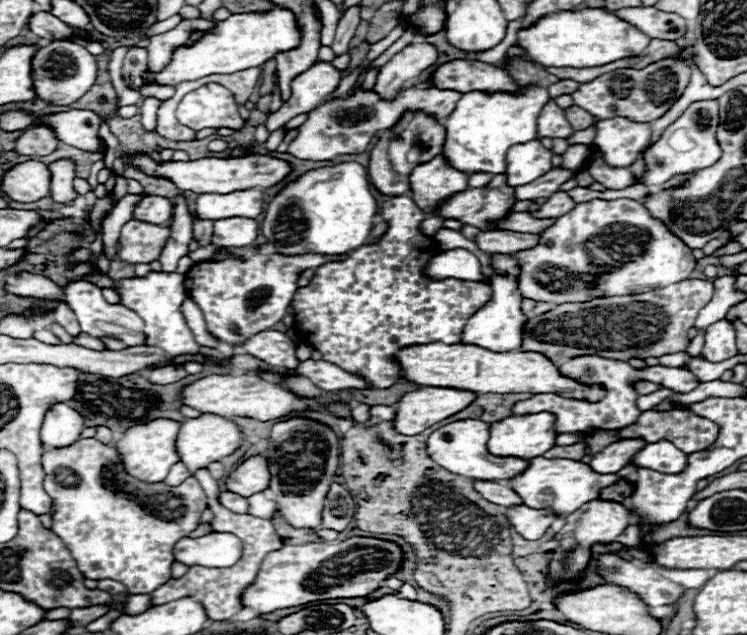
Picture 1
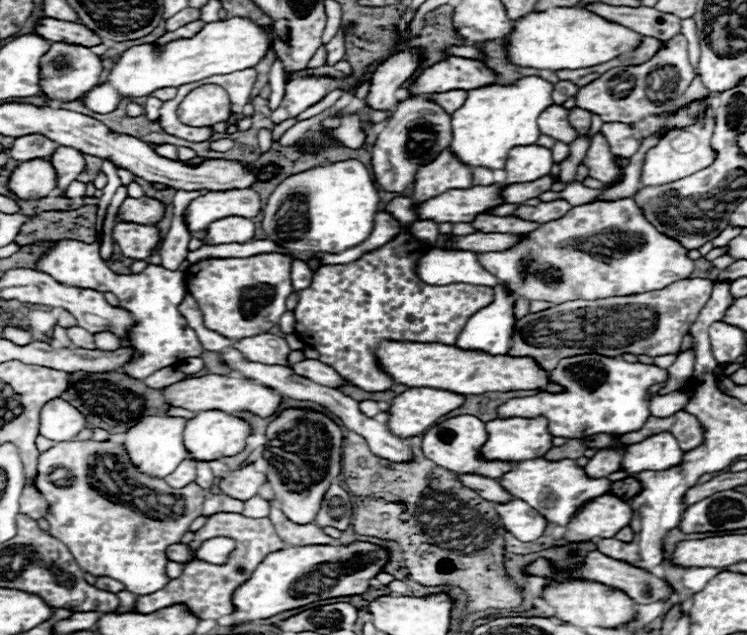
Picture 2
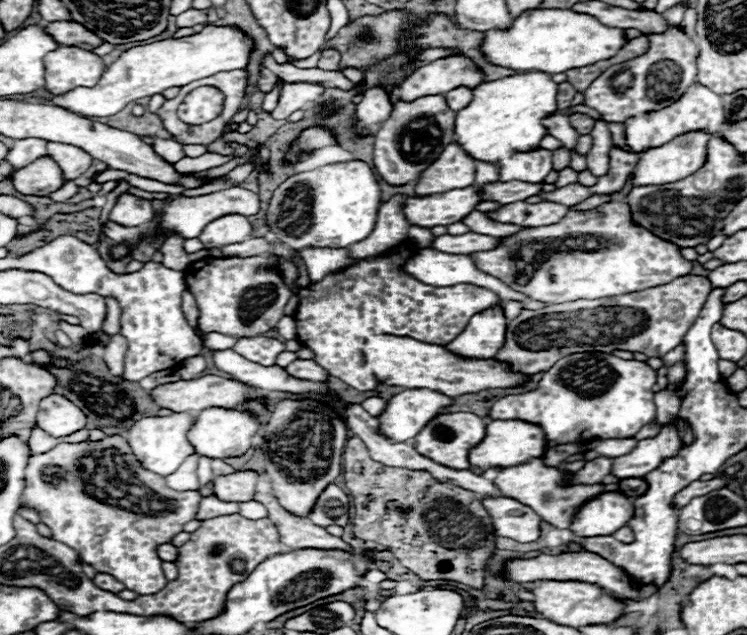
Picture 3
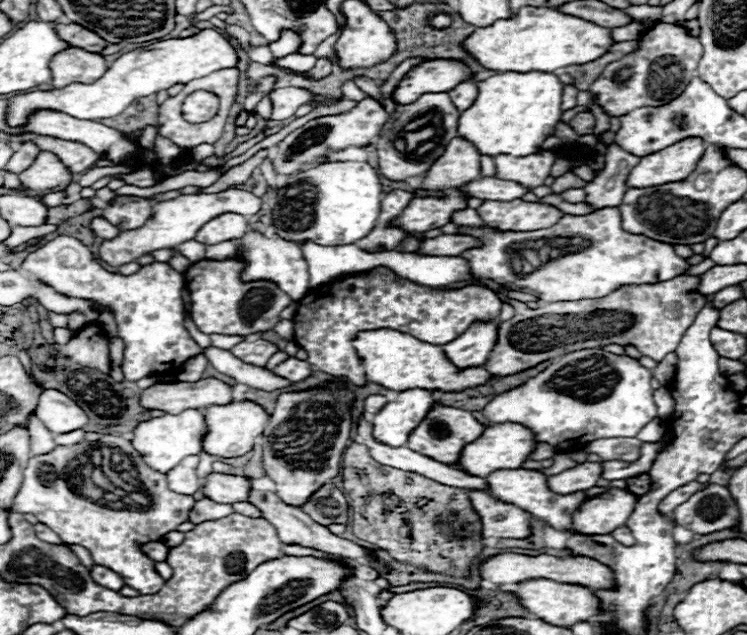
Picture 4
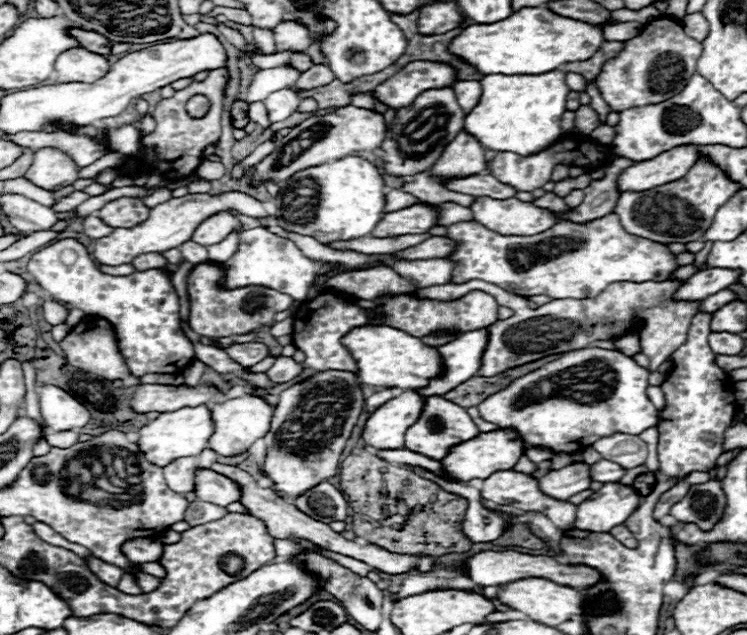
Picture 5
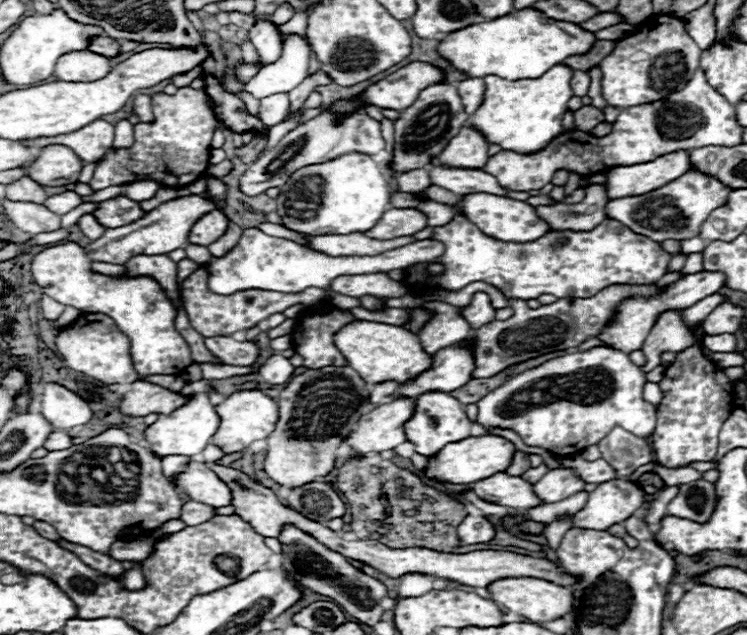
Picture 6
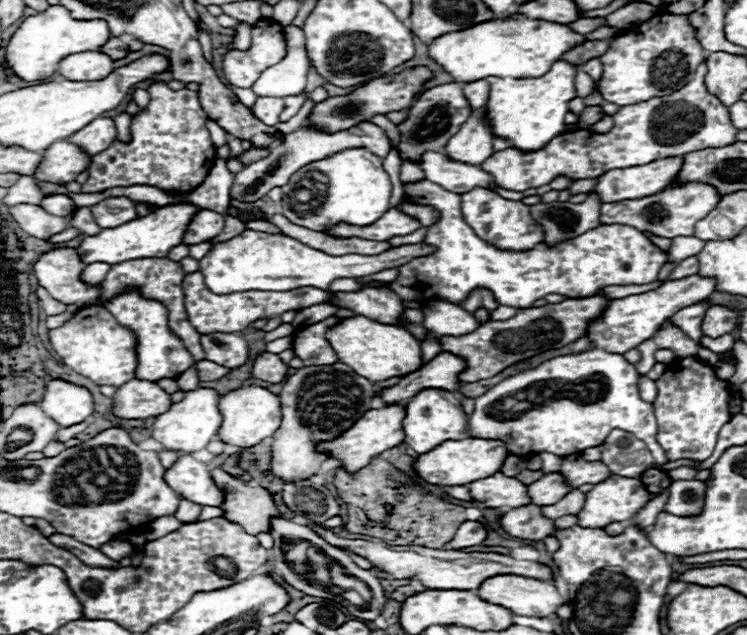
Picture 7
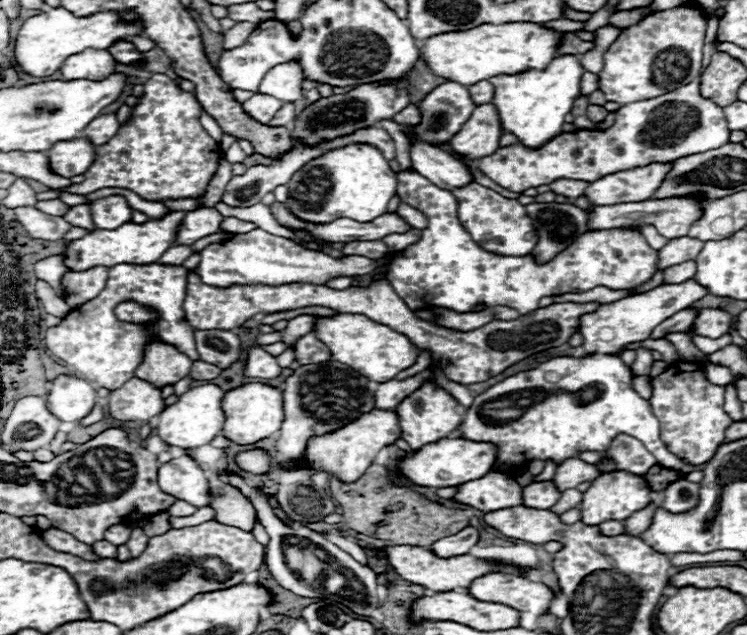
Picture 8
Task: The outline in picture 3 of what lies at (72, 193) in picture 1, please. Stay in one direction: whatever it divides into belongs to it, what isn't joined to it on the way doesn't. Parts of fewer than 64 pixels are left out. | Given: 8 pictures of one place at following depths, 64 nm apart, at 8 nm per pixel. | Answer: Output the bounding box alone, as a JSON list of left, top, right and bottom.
[48,142,92,182]

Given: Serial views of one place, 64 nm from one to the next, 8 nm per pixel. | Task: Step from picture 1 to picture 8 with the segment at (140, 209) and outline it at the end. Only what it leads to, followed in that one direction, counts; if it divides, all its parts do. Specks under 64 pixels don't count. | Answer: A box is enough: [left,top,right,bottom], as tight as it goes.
[90,196,132,230]

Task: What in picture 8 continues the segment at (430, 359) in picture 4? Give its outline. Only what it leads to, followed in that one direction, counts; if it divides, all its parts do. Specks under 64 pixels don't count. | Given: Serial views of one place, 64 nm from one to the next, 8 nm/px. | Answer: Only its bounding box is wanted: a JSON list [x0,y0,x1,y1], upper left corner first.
[316,314,418,382]

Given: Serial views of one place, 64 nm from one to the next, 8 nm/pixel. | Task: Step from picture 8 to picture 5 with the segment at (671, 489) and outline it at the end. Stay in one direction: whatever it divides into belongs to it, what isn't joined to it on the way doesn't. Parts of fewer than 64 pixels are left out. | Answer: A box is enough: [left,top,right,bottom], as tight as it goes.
[670,482,726,530]

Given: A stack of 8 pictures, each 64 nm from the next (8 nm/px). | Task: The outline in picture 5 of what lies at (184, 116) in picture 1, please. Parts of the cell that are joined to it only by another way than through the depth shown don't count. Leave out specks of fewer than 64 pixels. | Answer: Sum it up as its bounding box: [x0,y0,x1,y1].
[186,94,210,118]

